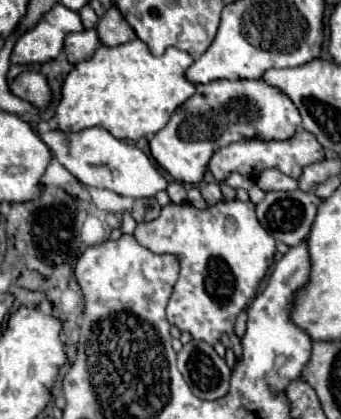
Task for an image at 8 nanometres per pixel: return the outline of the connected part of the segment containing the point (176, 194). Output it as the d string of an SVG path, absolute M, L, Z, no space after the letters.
M171 182L167 188L167 194L171 196L173 204L185 204L187 202L187 190L181 182Z

